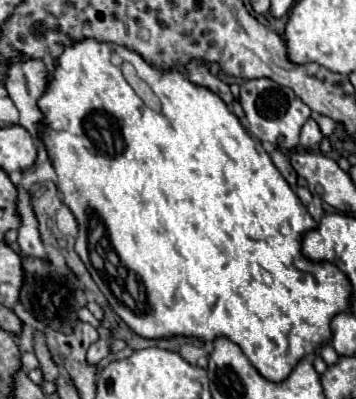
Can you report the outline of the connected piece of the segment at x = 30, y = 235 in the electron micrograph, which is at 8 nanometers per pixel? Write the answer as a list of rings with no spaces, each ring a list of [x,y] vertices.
[[[18,186],[18,212],[22,218],[22,226],[18,230],[18,244],[20,244],[20,252],[28,258],[40,258],[44,262],[48,262],[48,252],[40,240],[38,234],[38,222],[36,216],[32,212],[30,206],[30,194]]]

